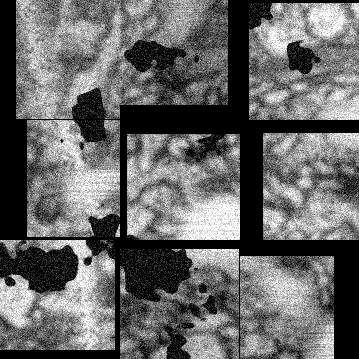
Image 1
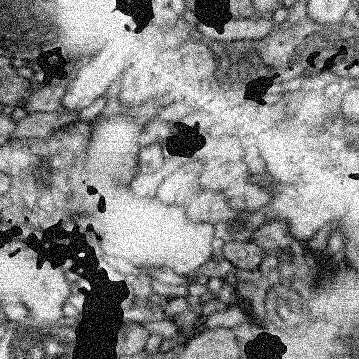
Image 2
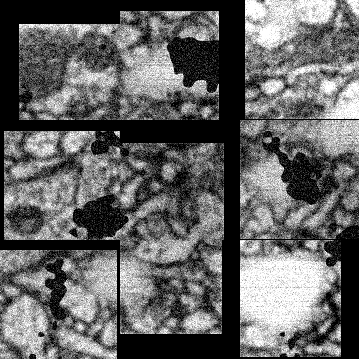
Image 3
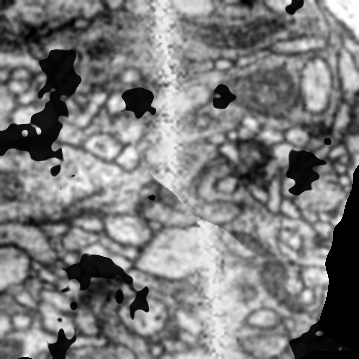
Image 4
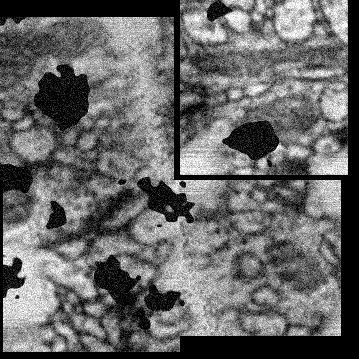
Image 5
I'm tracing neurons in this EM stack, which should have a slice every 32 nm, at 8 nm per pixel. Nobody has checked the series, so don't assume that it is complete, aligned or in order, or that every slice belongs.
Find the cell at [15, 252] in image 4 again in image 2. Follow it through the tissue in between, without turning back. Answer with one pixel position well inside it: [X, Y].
[40, 281]

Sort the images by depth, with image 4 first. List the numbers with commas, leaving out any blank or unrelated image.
4, 5, 3, 1, 2

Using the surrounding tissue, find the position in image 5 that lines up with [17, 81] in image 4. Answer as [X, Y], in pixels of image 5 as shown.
[12, 110]

